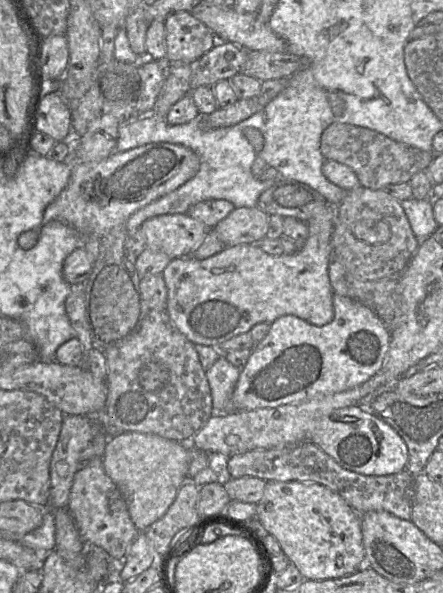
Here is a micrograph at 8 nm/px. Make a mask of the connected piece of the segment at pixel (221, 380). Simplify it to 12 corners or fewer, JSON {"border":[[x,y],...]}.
{"border":[[221,353],[206,370],[215,413],[235,411],[240,371]]}

